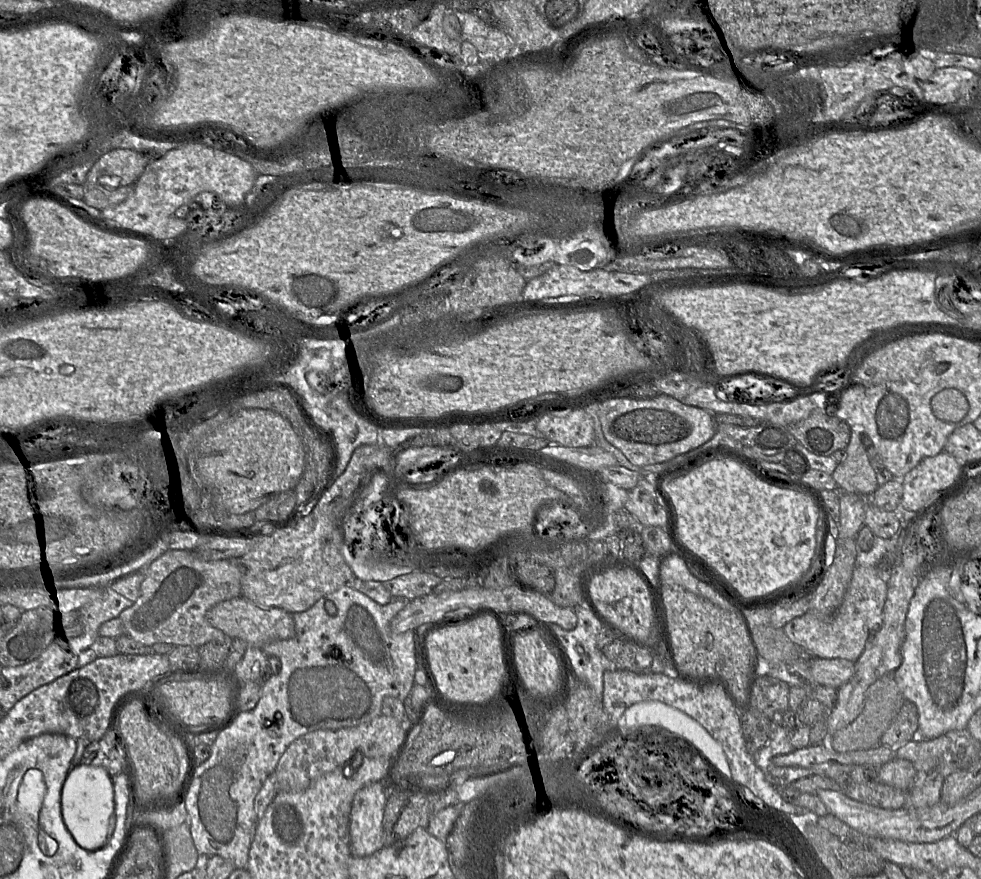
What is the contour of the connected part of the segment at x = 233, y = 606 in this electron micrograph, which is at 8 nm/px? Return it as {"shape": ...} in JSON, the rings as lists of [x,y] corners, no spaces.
{"shape":[[[235,597],[213,606],[207,613],[208,622],[230,638],[238,638],[248,645],[263,648],[272,641],[292,639],[296,635],[292,613],[268,607],[244,597]]]}

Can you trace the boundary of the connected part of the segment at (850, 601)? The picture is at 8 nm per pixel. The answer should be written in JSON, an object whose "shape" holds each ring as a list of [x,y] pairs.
{"shape":[[[890,562],[888,568],[882,570],[856,565],[842,604],[833,617],[818,617],[813,613],[806,613],[784,626],[786,636],[802,650],[809,652],[809,661],[813,657],[856,661],[868,641],[882,626],[889,573]]]}

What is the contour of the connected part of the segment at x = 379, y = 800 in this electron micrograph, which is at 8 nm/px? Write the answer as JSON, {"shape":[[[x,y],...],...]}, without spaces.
{"shape":[[[386,782],[366,785],[354,796],[349,823],[352,855],[370,856],[385,846],[383,818],[389,786]]]}

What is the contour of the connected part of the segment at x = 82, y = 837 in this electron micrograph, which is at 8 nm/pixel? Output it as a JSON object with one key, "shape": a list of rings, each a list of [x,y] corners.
{"shape":[[[81,763],[74,766],[62,788],[61,813],[65,825],[76,843],[88,851],[103,847],[113,831],[114,811],[114,786],[107,770],[91,764]]]}

